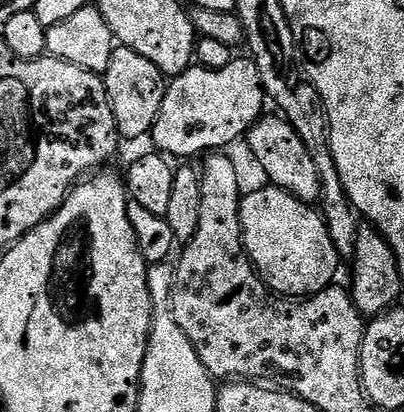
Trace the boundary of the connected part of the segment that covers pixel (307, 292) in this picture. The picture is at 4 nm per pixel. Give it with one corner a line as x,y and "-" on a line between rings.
265,184
262,190
253,190
241,200
241,238
245,242
245,251
251,260
262,282
272,293
290,300
312,298
314,294
323,292
328,286
334,285
337,265
343,262
337,253
335,244
331,244
331,236
327,232
327,224
321,216
320,209
310,203
300,202
286,190
272,184

